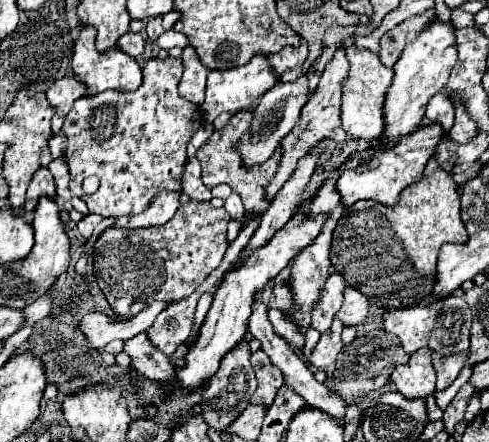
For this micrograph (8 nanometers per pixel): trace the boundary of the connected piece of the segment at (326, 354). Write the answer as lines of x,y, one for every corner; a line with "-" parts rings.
334,319
332,327
328,331
322,333
318,345
314,347
314,351
310,353
310,363
312,367
316,369
326,369
330,367
334,361
336,361
336,355
342,351
344,343
340,339
340,333
342,333
344,325
340,319

